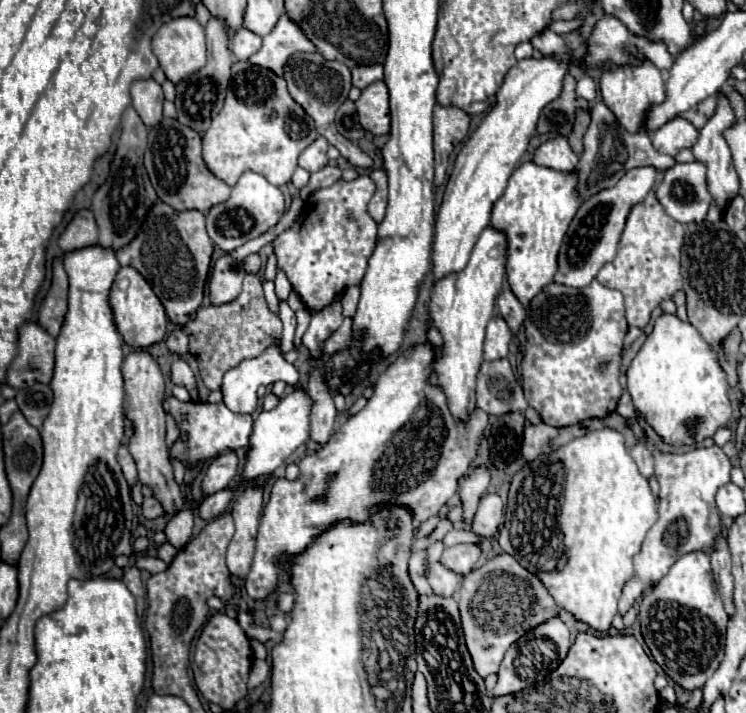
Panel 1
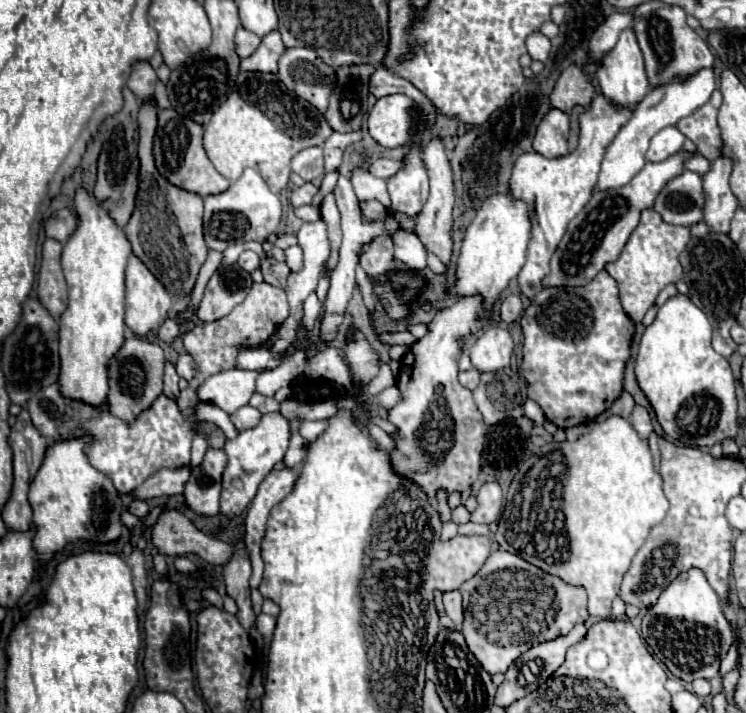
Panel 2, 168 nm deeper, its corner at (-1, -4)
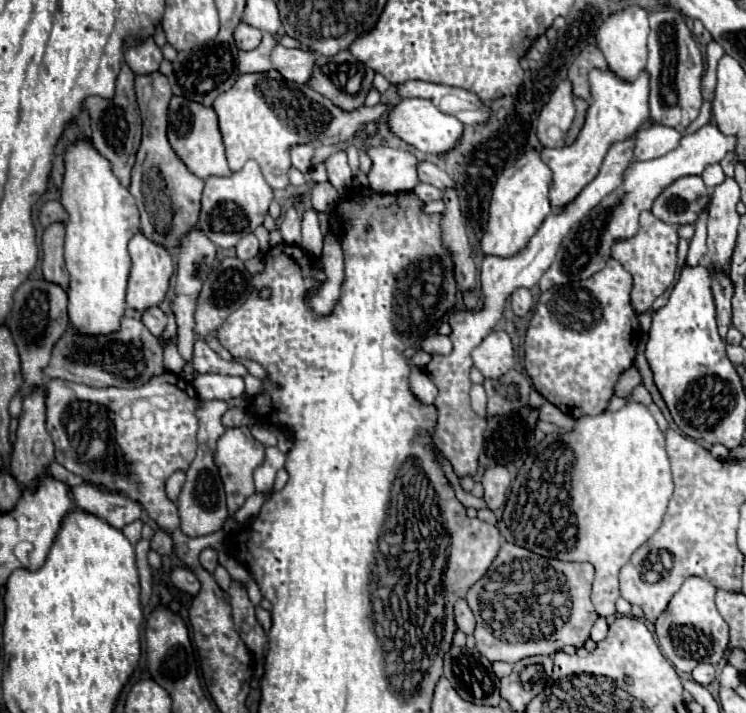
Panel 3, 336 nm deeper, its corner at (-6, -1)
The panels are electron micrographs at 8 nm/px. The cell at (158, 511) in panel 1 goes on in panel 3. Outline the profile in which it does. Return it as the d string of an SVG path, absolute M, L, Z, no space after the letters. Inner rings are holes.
M81 483L71 487L71 493L79 509L105 519L109 525L117 529L123 529L127 523L141 517L141 505L137 501L131 501L117 493L103 491L97 485Z

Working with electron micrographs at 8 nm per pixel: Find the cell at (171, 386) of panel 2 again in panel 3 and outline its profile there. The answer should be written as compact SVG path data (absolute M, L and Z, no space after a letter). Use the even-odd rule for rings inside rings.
M167 345L167 347L163 349L163 365L165 365L165 369L171 371L171 373L179 373L179 371L183 369L185 361L183 361L183 357L177 353L177 347L175 347L175 345Z

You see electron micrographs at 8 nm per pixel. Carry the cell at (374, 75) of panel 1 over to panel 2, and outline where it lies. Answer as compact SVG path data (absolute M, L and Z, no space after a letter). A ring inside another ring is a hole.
M378 66L374 70L374 74L370 76L370 82L368 82L368 90L376 98L382 98L382 96L388 96L388 94L406 94L412 100L416 100L420 106L424 106L424 110L432 108L430 100L414 84L410 84L404 78L400 78L398 74L388 70L386 66Z

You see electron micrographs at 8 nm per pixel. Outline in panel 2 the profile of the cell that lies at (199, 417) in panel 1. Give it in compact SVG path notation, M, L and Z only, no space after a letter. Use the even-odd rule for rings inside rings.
M242 406L242 408L238 408L230 418L232 418L232 424L236 426L236 430L242 432L242 430L246 430L246 428L254 428L254 426L258 424L260 416L262 416L262 414L260 414L256 408L252 408L252 406Z

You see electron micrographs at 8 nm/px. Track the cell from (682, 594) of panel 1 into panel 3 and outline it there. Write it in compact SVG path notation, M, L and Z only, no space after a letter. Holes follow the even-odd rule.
M689 577L655 623L655 633L663 655L675 665L675 669L683 673L691 673L699 663L719 665L727 653L729 627L719 615L713 599L715 587L709 581L701 577Z

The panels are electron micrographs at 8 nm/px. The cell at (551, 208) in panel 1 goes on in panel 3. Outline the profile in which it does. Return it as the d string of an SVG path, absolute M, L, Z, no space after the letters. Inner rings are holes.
M593 69L589 73L589 81L591 81L591 95L593 95L593 103L587 109L587 117L585 117L585 125L579 133L579 137L575 139L575 143L571 147L563 147L563 149L543 149L541 157L543 161L553 169L553 187L549 191L549 201L553 209L559 209L563 205L567 205L569 201L573 201L581 189L591 183L595 179L595 175L601 169L601 161L607 153L607 149L621 141L621 139L629 139L629 135L635 135L639 127L643 127L643 123L647 123L649 119L649 73L641 71L641 75L629 83L623 81L621 77L613 75L613 71L605 69L605 71L597 71Z

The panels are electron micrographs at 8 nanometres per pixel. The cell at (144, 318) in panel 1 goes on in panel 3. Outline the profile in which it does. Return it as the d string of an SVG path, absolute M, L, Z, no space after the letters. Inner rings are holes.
M137 231L137 235L133 235L127 249L129 249L129 257L131 257L131 271L129 271L129 283L127 283L127 305L137 311L159 305L163 301L163 297L167 295L169 279L173 273L171 253L165 251L165 247L161 247L159 243L145 239L145 235L141 235L141 231Z

